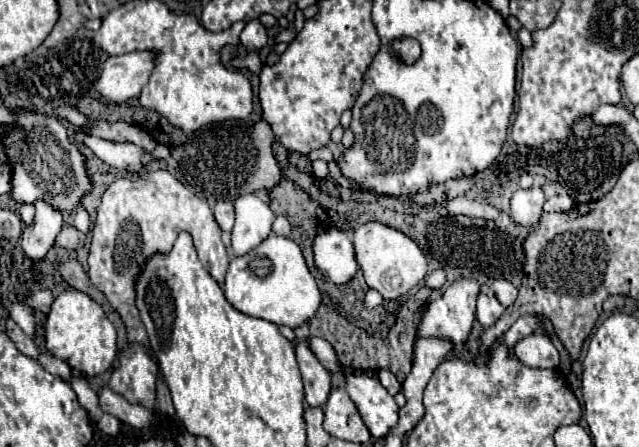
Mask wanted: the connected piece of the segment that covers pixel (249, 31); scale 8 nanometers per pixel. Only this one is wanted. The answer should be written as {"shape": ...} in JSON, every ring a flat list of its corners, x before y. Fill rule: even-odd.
{"shape":[[251,20,243,28,239,40,241,40,241,46,245,46,247,50,261,50,267,44,267,30,259,20]]}

